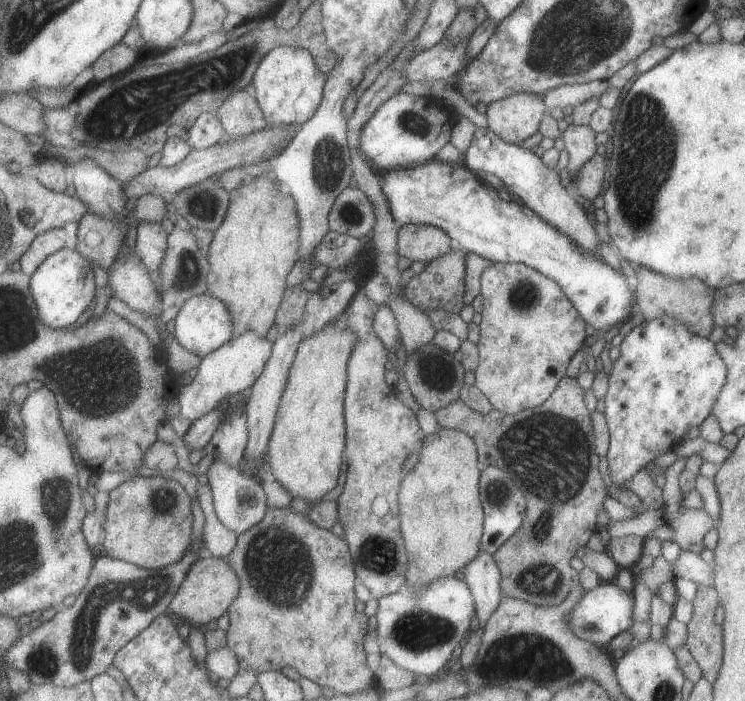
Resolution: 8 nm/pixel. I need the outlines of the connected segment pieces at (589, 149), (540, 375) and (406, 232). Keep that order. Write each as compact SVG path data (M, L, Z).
M569 125L563 133L565 150L570 157L567 167L570 178L574 178L576 172L597 154L596 136L597 134L589 125Z
M493 263L481 275L483 298L481 338L479 348L480 365L474 371L475 386L490 400L493 409L506 415L538 407L546 402L565 377L573 356L590 340L586 324L576 312L574 304L566 298L562 288L546 278L544 274L528 268L522 263Z
M424 224L398 227L396 254L411 262L429 262L448 254L457 245L440 228Z

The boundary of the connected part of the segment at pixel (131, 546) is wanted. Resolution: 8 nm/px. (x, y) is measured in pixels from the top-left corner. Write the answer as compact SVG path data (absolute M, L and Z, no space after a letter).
M137 476L122 483L111 492L111 499L105 522L107 542L104 551L114 559L126 560L148 570L162 570L176 562L182 562L188 554L194 537L194 502L190 492L178 482L164 476Z

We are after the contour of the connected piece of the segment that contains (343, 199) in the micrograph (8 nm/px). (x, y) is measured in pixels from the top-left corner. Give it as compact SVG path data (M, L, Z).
M352 186L336 200L330 220L331 231L365 240L377 225L377 214L369 196Z

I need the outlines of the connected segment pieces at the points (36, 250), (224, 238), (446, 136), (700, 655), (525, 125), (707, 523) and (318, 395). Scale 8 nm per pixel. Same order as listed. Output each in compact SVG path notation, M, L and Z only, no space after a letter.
M64 228L43 233L38 236L33 243L33 248L30 248L30 252L21 260L23 271L29 276L34 276L38 272L38 268L41 268L42 264L50 259L50 256L61 252L71 244L72 241Z
M264 174L255 179L244 180L232 194L232 204L226 223L216 233L216 239L208 256L211 262L208 284L209 293L224 300L234 314L234 338L244 336L254 330L260 336L268 336L272 330L286 297L288 276L300 261L300 238L302 238L302 218L298 214L296 198L273 174Z
M399 92L386 100L360 132L362 156L372 162L374 170L389 171L397 167L418 167L432 161L450 143L452 129L459 116L440 99Z
M697 586L696 598L692 601L692 620L687 625L688 639L687 648L694 660L700 665L703 671L703 678L708 680L710 684L714 684L714 680L718 678L720 668L722 668L724 636L723 626L715 621L715 612L717 608L717 593L710 586Z
M512 94L488 104L488 128L504 142L520 145L539 131L546 111L540 95Z
M680 506L675 519L668 521L674 536L672 542L680 546L681 552L699 554L706 548L704 536L714 529L714 520L706 510L686 509Z
M332 322L324 330L316 332L314 336L305 338L298 352L286 394L282 398L282 406L278 412L278 421L268 452L272 477L275 477L282 486L286 486L288 492L294 494L295 499L304 498L308 502L317 504L330 492L336 490L340 484L344 454L347 455L349 444L347 390L349 389L350 360L354 355L356 344L358 344L358 334L352 328L344 328Z

